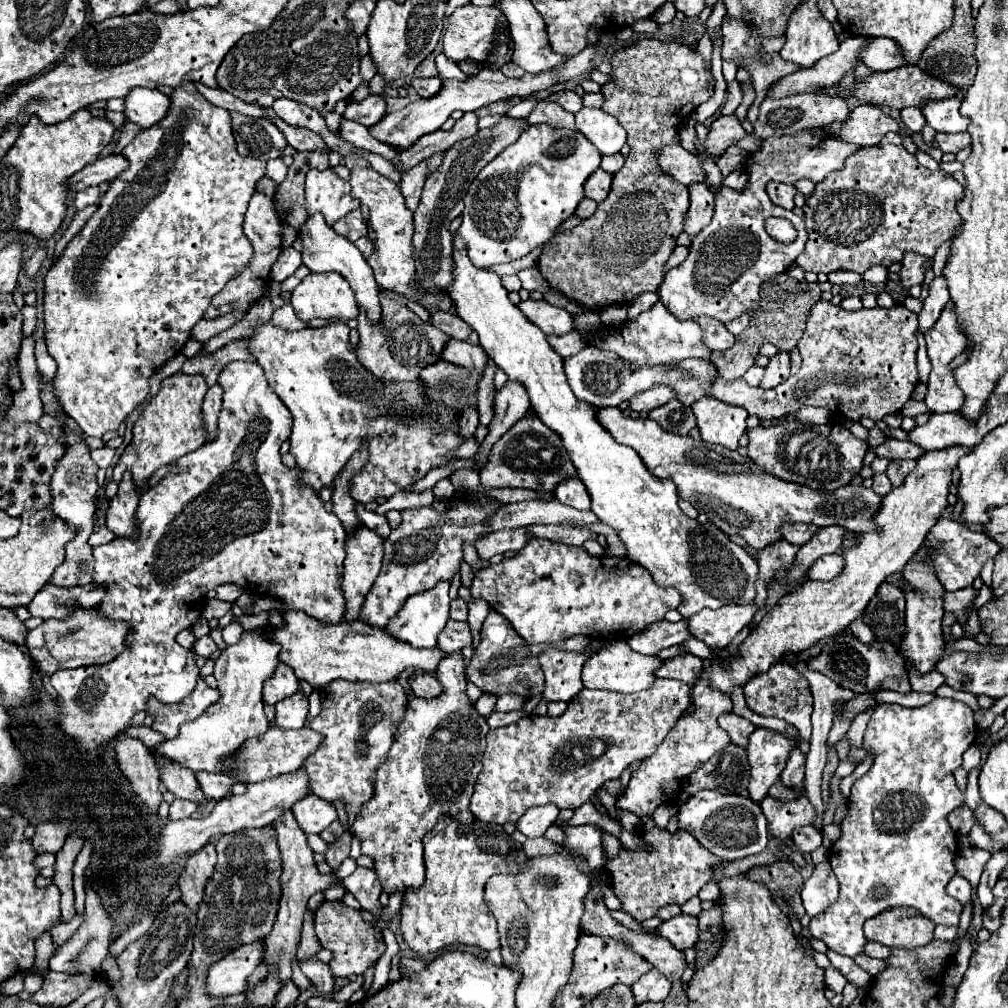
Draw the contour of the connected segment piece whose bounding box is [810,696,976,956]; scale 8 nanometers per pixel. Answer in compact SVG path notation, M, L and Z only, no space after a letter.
M936 696L922 708L904 708L900 704L880 704L866 728L864 750L852 748L848 758L862 762L874 752L874 764L864 778L860 778L848 798L848 814L840 822L842 836L830 848L830 866L838 878L840 894L822 914L810 920L810 934L822 940L830 950L844 956L858 956L868 942L862 924L894 906L910 906L930 918L934 924L958 926L962 904L946 894L946 884L956 874L954 858L958 850L956 832L950 828L946 814L964 804L964 794L954 782L954 770L962 764L962 754L976 740L974 712L954 698Z

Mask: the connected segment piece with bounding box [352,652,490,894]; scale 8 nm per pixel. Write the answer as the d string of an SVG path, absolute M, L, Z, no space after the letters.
M462 652L446 654L442 664L438 664L438 674L442 674L442 678L456 678L456 686L444 686L442 696L434 700L408 702L388 760L376 772L376 794L362 806L358 820L352 824L352 834L362 842L362 854L374 858L378 880L388 894L422 886L422 838L434 828L442 814L466 824L474 820L468 804L482 768L490 728L466 696L468 680Z

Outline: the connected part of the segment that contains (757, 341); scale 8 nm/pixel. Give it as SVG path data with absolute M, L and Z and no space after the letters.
M782 272L782 276L774 276L774 280L768 280L766 284L762 284L762 292L760 292L760 308L758 312L752 316L750 326L736 338L736 344L732 348L728 348L726 352L712 352L710 362L716 366L718 374L724 380L736 380L742 378L744 372L754 366L754 360L760 352L760 346L770 342L780 350L794 350L796 342L800 340L806 320L810 316L812 306L820 300L820 286L816 284L808 284L808 282L798 282L794 278L790 278L786 272Z

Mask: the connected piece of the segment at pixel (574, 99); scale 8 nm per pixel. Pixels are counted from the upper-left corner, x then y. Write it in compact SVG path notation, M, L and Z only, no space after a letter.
M556 90L552 94L552 98L554 98L554 102L558 102L564 110L568 110L572 114L576 114L582 108L582 98L574 90Z

